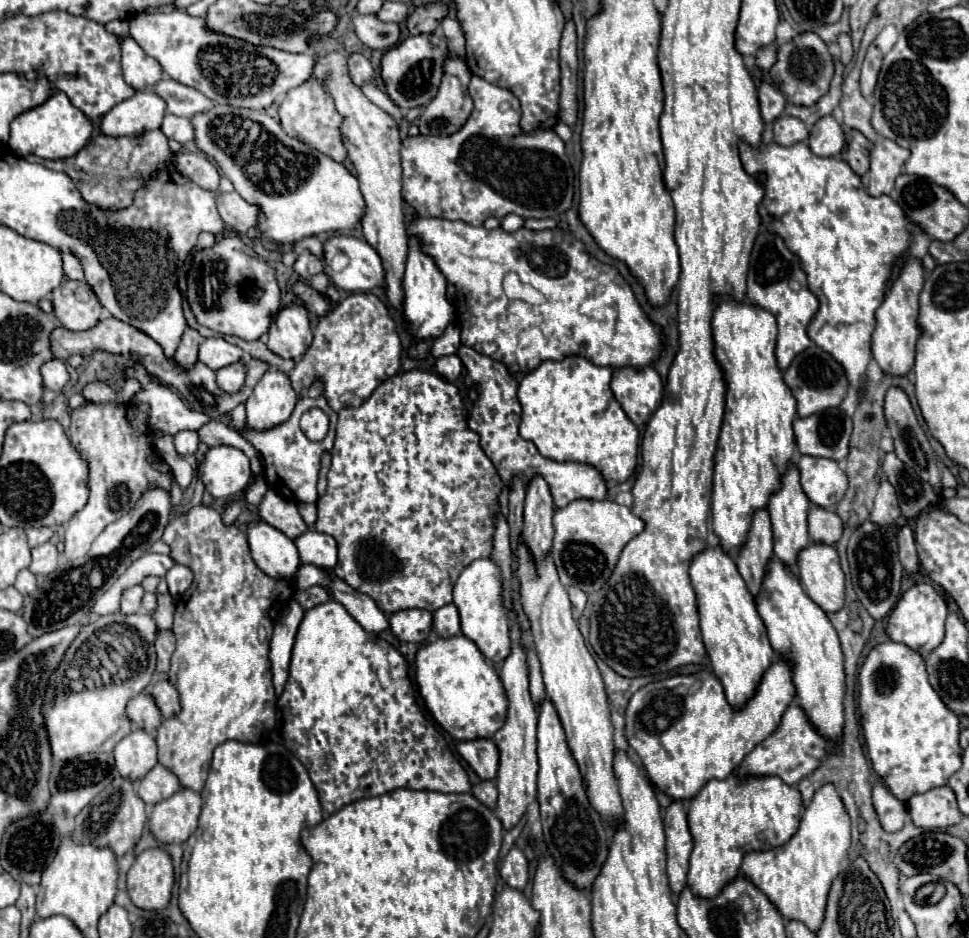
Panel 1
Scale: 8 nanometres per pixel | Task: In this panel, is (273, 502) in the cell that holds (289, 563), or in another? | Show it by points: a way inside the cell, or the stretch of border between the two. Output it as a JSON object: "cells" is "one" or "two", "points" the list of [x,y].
{"cells":"two","points":[[259,518],[286,534],[290,540],[295,541]]}

